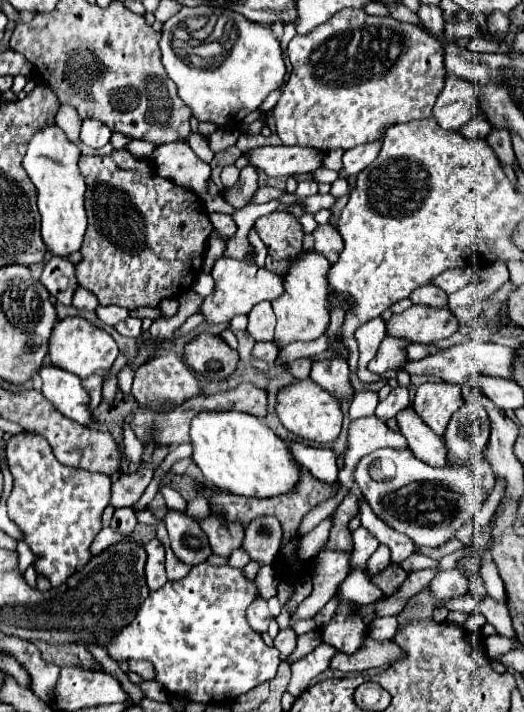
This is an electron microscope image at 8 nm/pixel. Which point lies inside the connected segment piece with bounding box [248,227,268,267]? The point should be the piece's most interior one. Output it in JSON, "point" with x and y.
{"point":[260,249]}

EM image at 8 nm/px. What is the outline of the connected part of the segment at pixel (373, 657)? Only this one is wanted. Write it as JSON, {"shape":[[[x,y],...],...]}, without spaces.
{"shape":[[[367,636],[367,640],[355,654],[341,654],[337,652],[331,658],[329,668],[331,670],[341,670],[341,672],[365,672],[371,668],[379,668],[379,666],[387,666],[393,664],[397,660],[401,660],[405,656],[403,648],[399,648],[393,640],[385,640],[385,642],[377,642],[371,636]]]}

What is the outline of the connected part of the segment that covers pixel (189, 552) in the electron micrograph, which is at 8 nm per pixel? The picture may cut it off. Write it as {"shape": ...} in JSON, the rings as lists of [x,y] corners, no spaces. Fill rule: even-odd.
{"shape":[[[173,510],[167,512],[163,522],[169,530],[171,548],[181,562],[195,566],[195,564],[205,562],[211,556],[207,534],[199,526],[199,522]]]}

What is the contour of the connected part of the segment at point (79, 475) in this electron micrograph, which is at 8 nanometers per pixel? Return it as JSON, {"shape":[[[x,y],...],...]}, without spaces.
{"shape":[[[39,434],[11,436],[7,460],[13,474],[13,492],[7,498],[9,518],[19,526],[23,540],[35,554],[37,576],[45,576],[57,588],[89,562],[91,542],[103,528],[101,514],[111,500],[111,480],[105,474],[63,466],[51,454],[49,442]]]}

